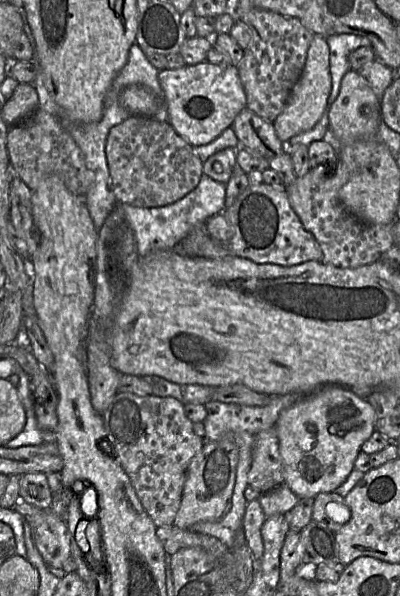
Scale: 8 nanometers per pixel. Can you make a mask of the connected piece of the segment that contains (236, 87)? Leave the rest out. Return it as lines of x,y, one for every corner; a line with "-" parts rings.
204,61
185,65
179,69
164,68
158,74
168,105
168,122
175,131
192,146
205,145
216,139
226,128
232,126
236,116
246,107
246,93
237,66
219,66

